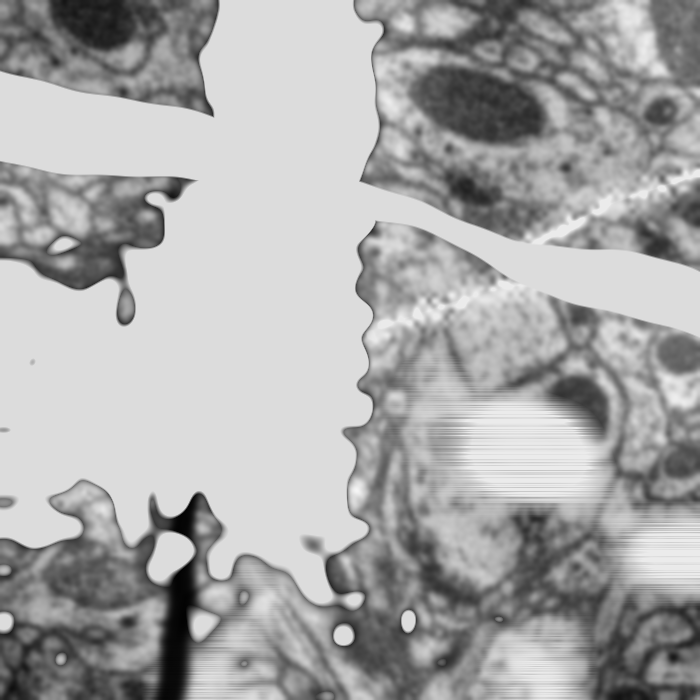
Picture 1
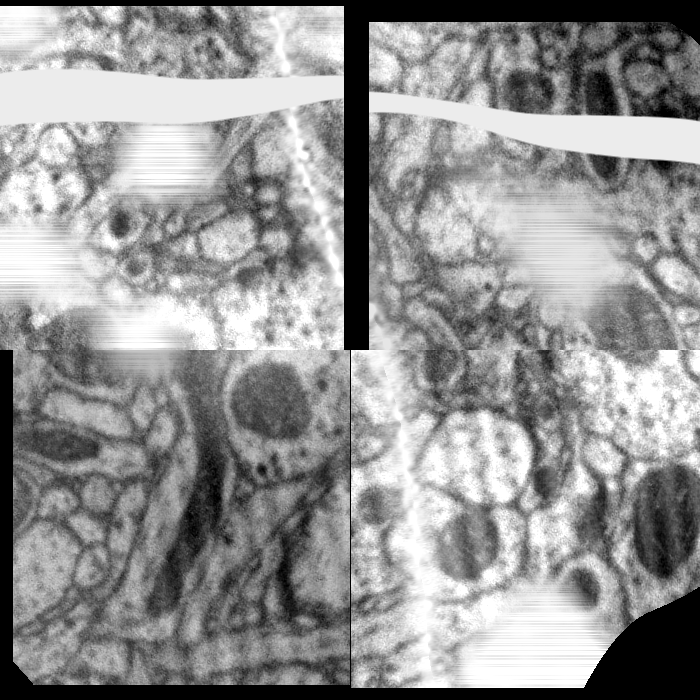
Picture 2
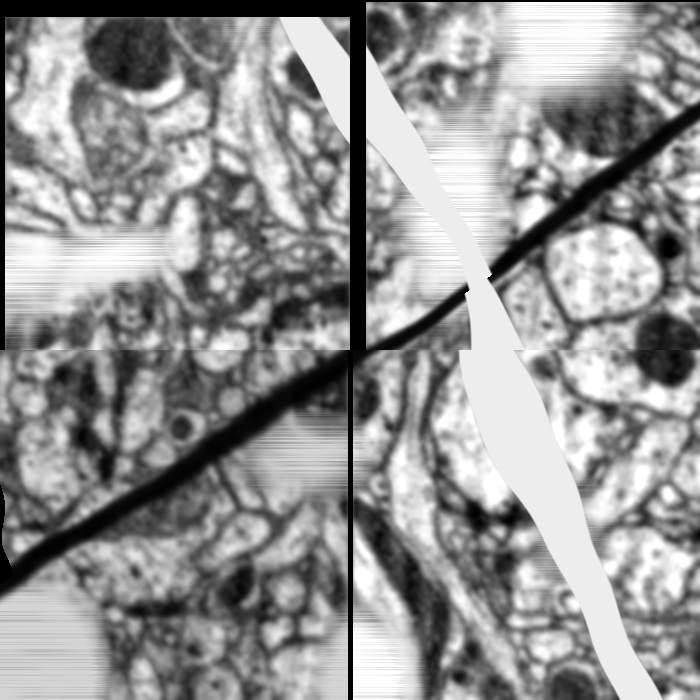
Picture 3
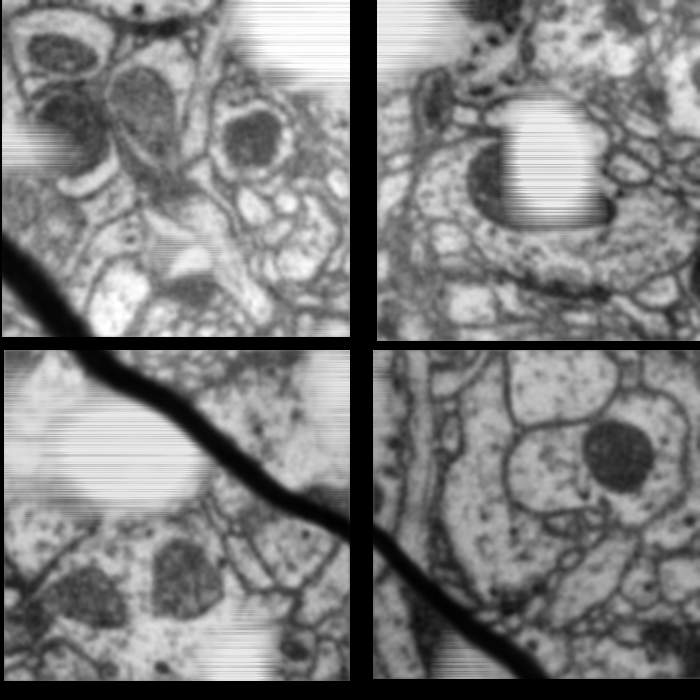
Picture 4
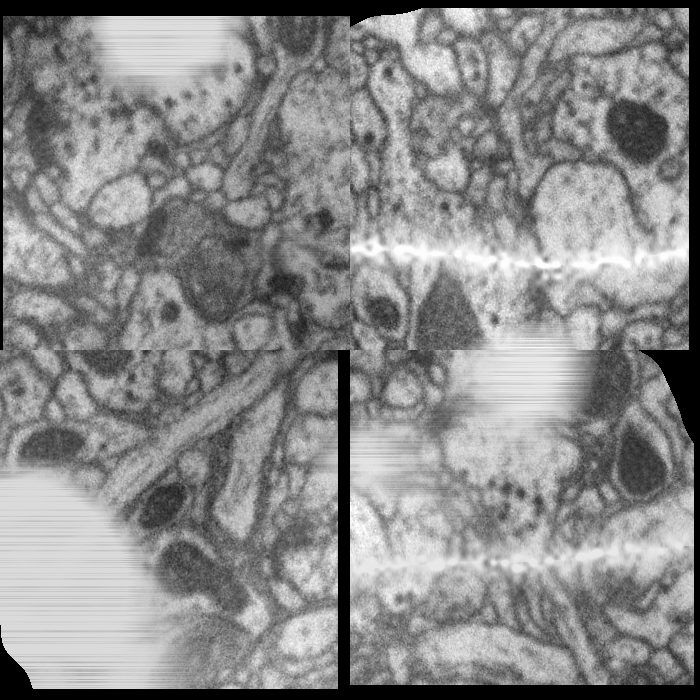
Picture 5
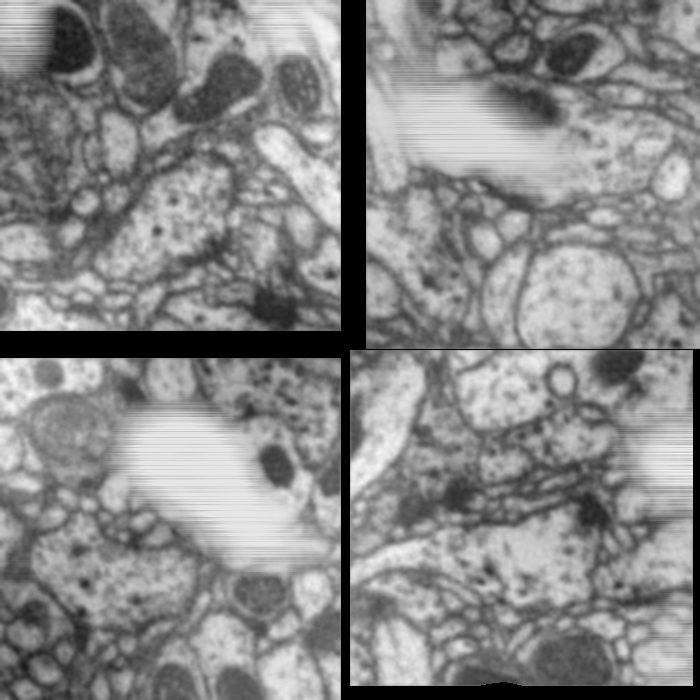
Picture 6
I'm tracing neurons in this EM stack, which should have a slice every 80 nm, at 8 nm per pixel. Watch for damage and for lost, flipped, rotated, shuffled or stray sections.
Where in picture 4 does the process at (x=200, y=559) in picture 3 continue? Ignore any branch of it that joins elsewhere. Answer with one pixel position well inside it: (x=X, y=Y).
(x=262, y=607)

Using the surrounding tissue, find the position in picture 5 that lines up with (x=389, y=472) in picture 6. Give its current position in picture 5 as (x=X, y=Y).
(x=497, y=620)

